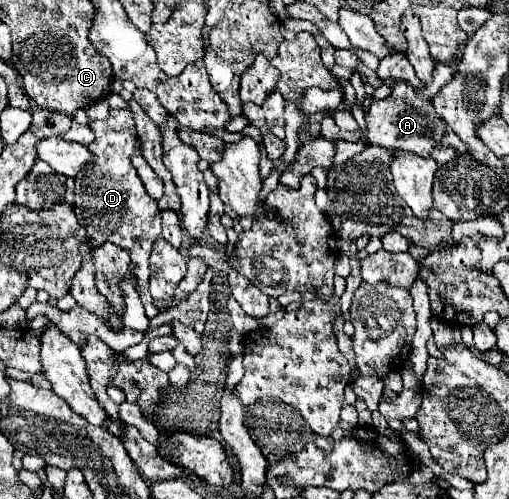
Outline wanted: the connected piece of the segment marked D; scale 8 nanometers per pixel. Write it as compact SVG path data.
M114 110L112 120L106 122L92 122L90 128L96 134L94 142L88 144L88 150L96 156L98 170L86 168L76 176L76 200L74 200L74 212L80 218L80 226L88 232L88 236L94 240L94 244L112 242L126 250L130 250L132 258L132 272L138 278L138 292L140 300L146 308L146 316L154 318L160 314L160 310L154 306L154 300L148 292L148 256L152 250L152 242L160 236L160 210L154 198L148 198L148 192L144 190L144 184L140 182L140 176L136 174L136 168L132 166L130 158L140 154L138 150L138 134L136 128L132 128L132 112L128 110Z

